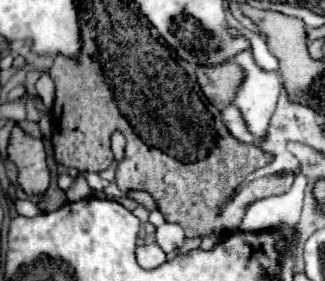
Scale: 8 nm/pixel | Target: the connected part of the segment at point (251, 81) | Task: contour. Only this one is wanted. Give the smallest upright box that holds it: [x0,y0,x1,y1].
[231,49,283,146]

